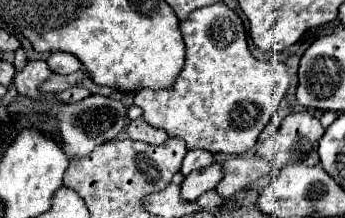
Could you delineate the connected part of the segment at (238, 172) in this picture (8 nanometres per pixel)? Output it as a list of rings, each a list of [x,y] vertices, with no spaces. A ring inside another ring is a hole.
[[[231,157],[221,161],[223,179],[215,187],[219,195],[231,197],[235,191],[253,185],[257,179],[265,177],[271,165],[259,157]]]

